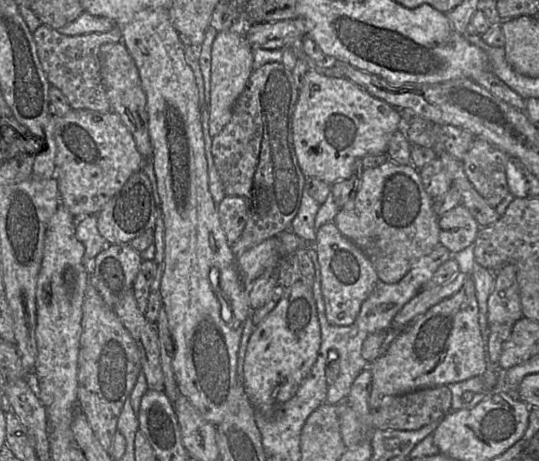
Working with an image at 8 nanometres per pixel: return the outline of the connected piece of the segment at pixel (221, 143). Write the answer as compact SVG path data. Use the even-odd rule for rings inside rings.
M281 62L263 64L252 71L244 90L233 106L230 120L212 138L213 163L225 195L240 196L246 203L246 225L239 239L231 246L235 257L289 229L298 213L306 178L298 165L292 138L292 118L298 90L291 71Z

